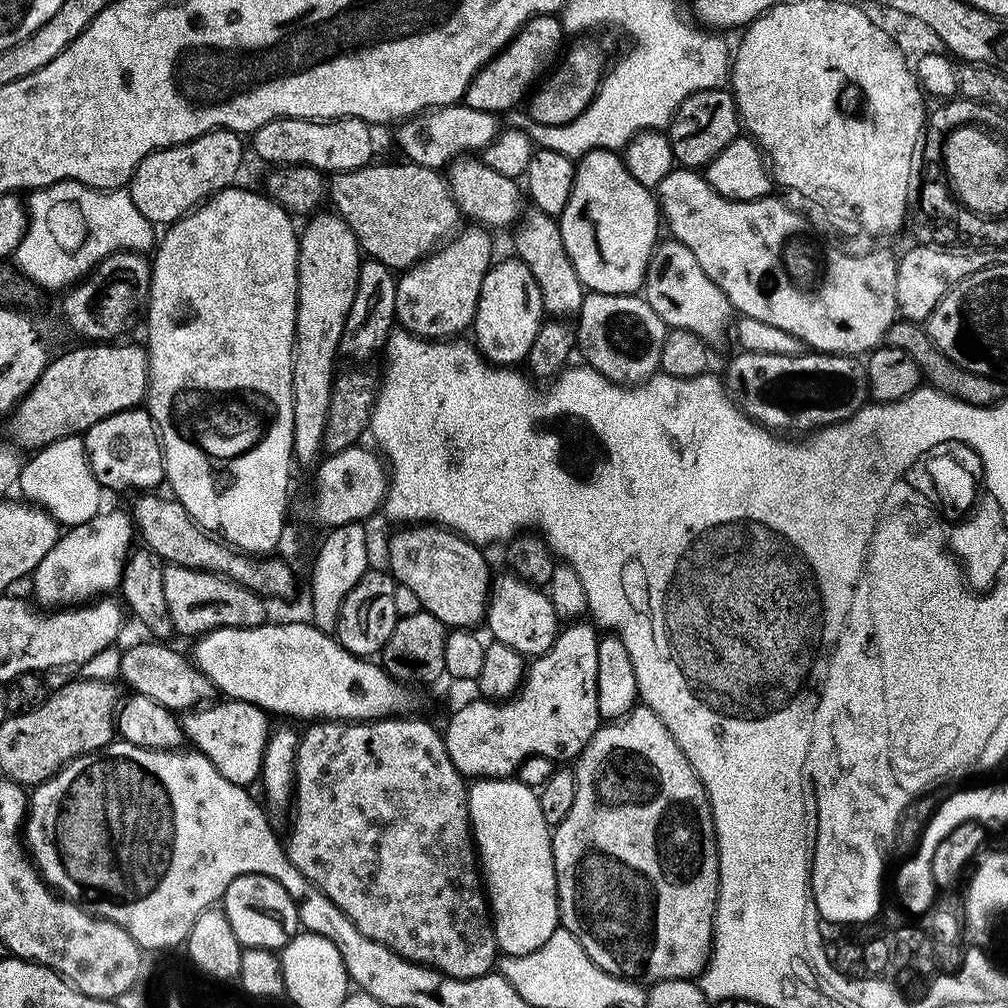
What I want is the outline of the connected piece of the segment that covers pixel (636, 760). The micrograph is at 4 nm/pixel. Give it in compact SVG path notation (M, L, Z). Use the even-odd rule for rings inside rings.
M637 706L629 710L627 714L618 720L610 720L601 723L596 729L595 734L590 738L590 742L580 752L574 761L574 771L576 773L576 789L574 790L574 806L570 806L570 810L555 825L552 832L552 857L554 858L554 870L556 871L556 897L560 903L560 922L561 925L570 934L576 936L576 941L582 946L582 950L586 950L586 954L594 961L602 970L606 970L606 974L611 976L621 976L624 980L639 982L644 986L657 984L660 980L692 980L699 977L700 973L708 967L708 958L712 955L712 926L716 922L716 899L720 893L720 855L716 853L716 827L712 825L712 808L708 805L708 792L704 789L704 784L698 778L698 774L694 770L694 766L690 766L690 762L686 758L686 754L678 746L678 742L674 742L674 738L670 734L670 730L666 730L666 726L662 722L662 718L658 718L658 714L654 714L654 710L643 706Z

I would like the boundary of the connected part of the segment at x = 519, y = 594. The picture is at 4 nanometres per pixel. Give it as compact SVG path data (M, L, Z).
M515 574L500 576L491 581L486 625L493 641L508 646L523 658L546 654L554 646L560 620L547 591L525 583Z

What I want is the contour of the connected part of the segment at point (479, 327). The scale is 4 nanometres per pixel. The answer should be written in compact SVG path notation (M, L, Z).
M511 258L493 263L482 280L481 294L477 302L474 331L476 330L475 347L481 356L490 364L497 366L516 366L516 363L527 361L530 354L530 346L534 346L534 338L538 338L540 326L545 319L542 294L538 290L538 282L534 282L534 274L530 272L530 266L526 266L519 258Z

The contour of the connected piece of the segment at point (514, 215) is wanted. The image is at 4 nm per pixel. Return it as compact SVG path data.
M472 154L457 156L447 165L446 179L454 202L467 219L468 216L472 219L469 221L475 222L488 230L508 227L508 229L511 229L519 221L522 215L522 207L520 208L521 185L513 177L498 174L498 170L486 166L483 159Z

